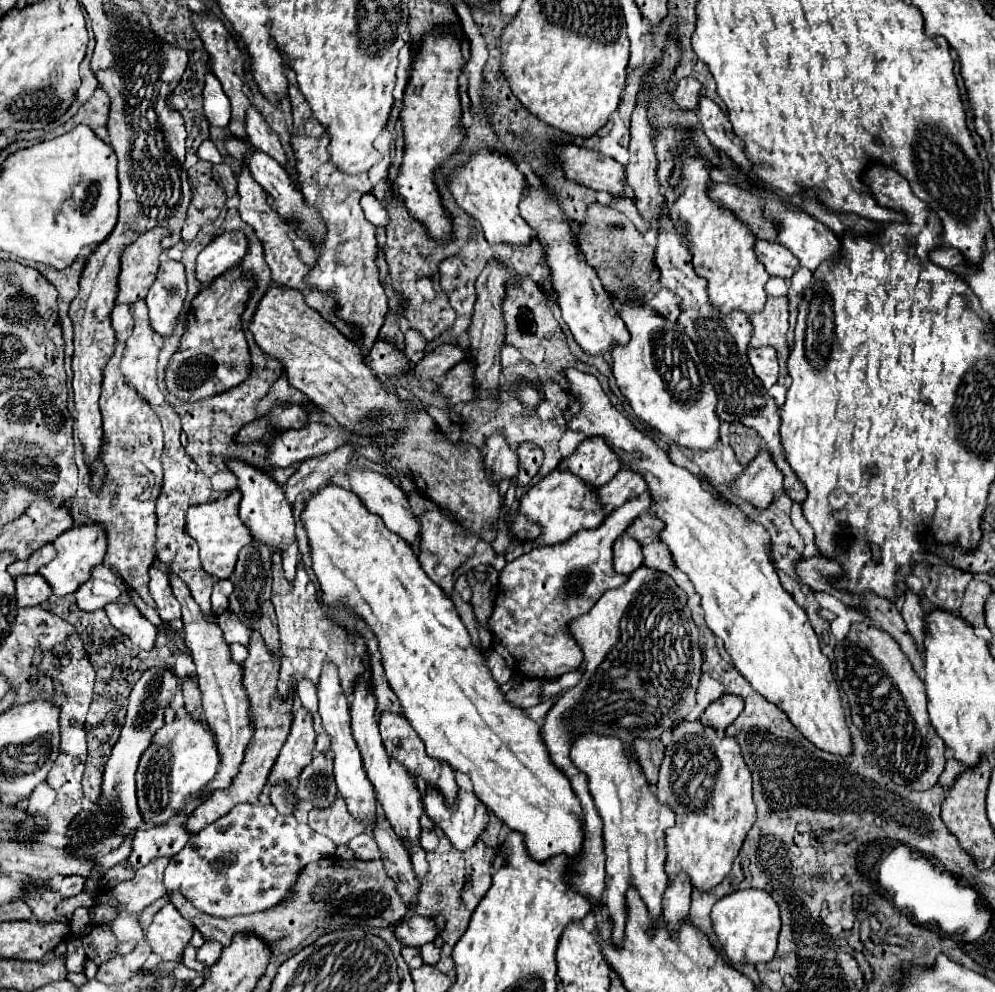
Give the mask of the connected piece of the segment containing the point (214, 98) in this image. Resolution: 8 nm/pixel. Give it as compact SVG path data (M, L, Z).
M210 70L206 74L206 88L204 88L204 114L210 126L226 128L230 122L230 100Z

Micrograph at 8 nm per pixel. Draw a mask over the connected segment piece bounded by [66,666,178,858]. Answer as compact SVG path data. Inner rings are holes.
M162 666L160 670L146 670L136 680L130 696L128 696L128 712L126 722L122 726L120 738L112 748L112 754L104 766L102 776L102 792L96 800L96 808L92 812L78 812L76 818L70 822L66 838L70 840L68 852L82 856L82 858L98 858L102 854L108 854L126 840L132 832L136 832L142 824L142 814L138 810L136 802L136 766L140 762L140 756L144 750L152 744L152 738L160 726L164 726L164 712L170 706L174 694L178 688L178 678L172 672L172 668Z

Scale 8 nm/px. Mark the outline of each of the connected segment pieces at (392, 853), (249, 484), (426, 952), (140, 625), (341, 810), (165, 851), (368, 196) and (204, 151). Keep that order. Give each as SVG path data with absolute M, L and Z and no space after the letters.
M378 816L374 840L382 852L386 874L396 882L396 888L398 888L402 900L410 906L416 900L416 892L420 888L420 882L414 874L408 850L404 848L400 838L394 834L392 826L382 816Z
M228 462L228 468L238 478L238 488L242 492L240 500L240 520L250 530L252 538L264 544L272 552L282 552L282 566L288 580L294 580L296 566L300 562L296 536L294 536L294 518L292 518L292 506L286 502L282 488L264 472L256 470L250 464L244 462Z
M432 942L424 944L424 946L420 946L420 956L426 964L436 964L440 958L440 948L436 948Z
M108 604L106 614L114 628L118 628L122 634L126 634L132 644L140 646L142 650L152 650L156 642L156 626L152 626L134 606L126 604Z
M338 798L328 810L310 810L308 826L336 844L348 844L348 840L364 832L364 824L350 818L342 798Z
M180 822L154 826L150 830L138 830L132 840L132 854L128 856L128 870L136 872L144 868L152 858L172 858L188 842L188 832Z
M366 192L362 196L362 202L360 204L364 206L364 214L366 214L368 222L372 222L374 226L382 226L382 228L388 226L388 222L390 222L388 208L374 196L374 192Z
M207 139L206 141L204 141L204 143L200 145L196 155L198 159L210 161L210 163L214 165L222 162L221 154L210 139Z

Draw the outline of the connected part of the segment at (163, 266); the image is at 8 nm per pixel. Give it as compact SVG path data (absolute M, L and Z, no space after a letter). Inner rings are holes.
M160 262L158 278L146 296L150 322L156 332L170 336L186 296L186 276L182 262Z

